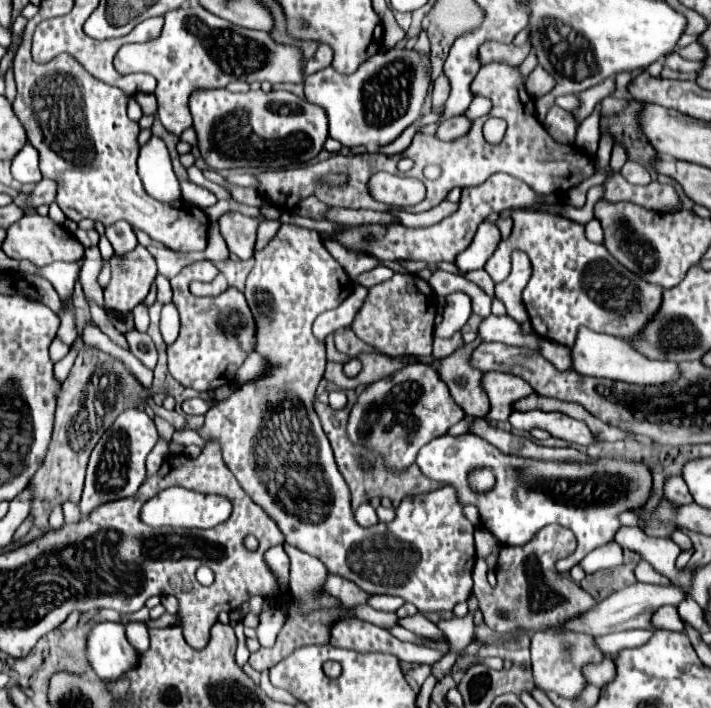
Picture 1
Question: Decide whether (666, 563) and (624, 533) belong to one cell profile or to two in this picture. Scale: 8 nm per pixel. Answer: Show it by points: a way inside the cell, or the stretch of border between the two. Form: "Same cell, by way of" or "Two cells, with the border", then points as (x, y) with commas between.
Same cell, by way of (646, 546)

